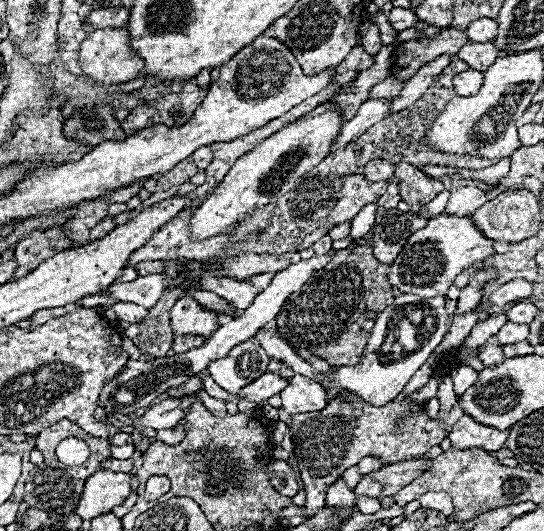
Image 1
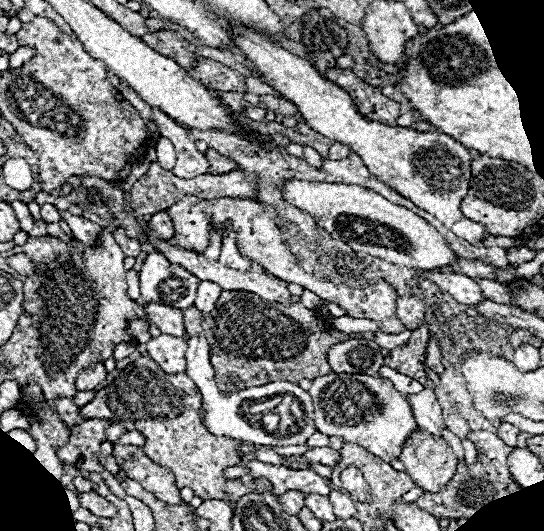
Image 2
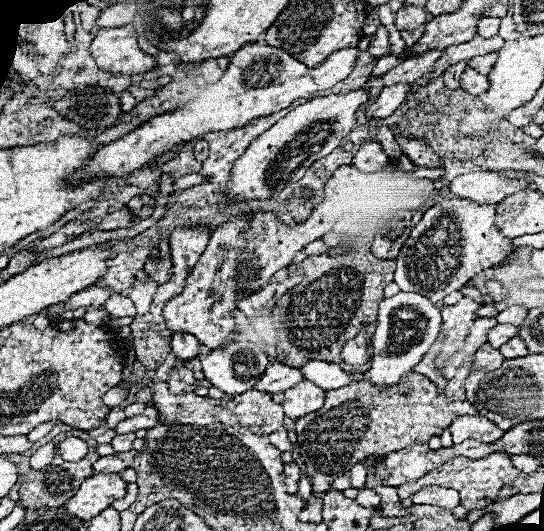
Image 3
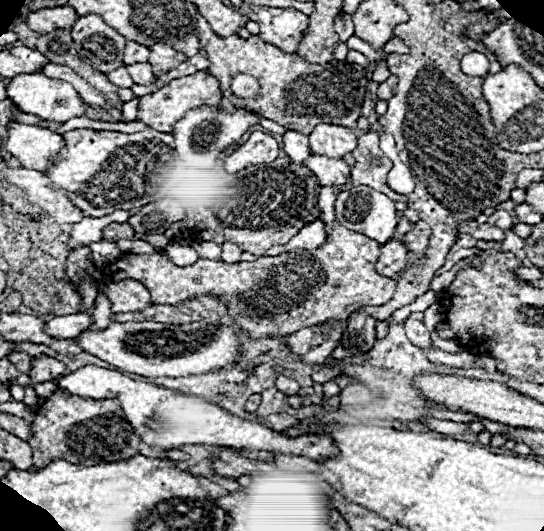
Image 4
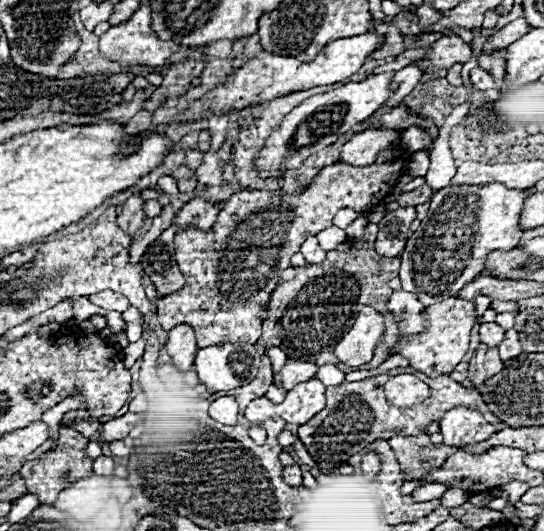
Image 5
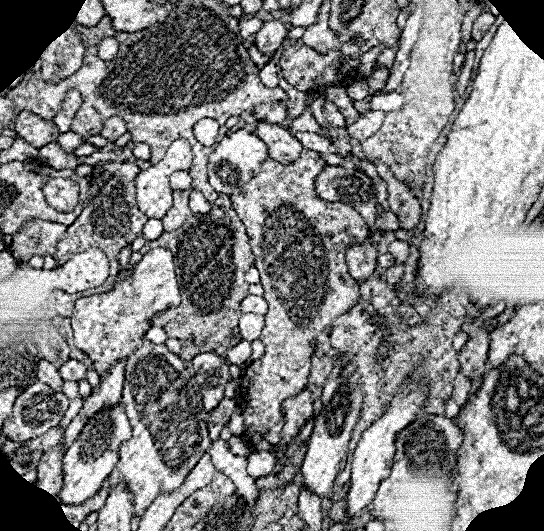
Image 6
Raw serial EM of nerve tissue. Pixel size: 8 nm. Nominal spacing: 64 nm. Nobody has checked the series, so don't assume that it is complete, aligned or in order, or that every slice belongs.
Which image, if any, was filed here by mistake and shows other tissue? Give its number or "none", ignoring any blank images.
none

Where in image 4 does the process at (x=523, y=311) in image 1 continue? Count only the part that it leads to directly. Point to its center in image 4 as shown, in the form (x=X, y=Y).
(x=119, y=76)

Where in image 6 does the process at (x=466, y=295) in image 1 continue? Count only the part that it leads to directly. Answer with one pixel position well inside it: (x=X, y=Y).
(x=107, y=327)

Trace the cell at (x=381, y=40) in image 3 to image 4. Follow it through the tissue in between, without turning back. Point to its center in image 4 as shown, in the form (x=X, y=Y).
(x=45, y=368)

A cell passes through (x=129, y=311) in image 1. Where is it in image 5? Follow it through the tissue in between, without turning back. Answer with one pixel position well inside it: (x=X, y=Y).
(x=108, y=300)

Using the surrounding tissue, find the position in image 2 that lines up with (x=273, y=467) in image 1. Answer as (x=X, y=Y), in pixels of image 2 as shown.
(x=93, y=359)

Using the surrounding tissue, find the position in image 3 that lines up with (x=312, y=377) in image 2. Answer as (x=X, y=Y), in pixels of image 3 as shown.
(x=389, y=281)

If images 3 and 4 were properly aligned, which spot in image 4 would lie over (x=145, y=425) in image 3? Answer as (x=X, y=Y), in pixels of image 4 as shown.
(x=471, y=220)

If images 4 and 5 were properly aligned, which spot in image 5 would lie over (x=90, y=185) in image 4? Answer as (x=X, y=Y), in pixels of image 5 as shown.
(x=465, y=215)

